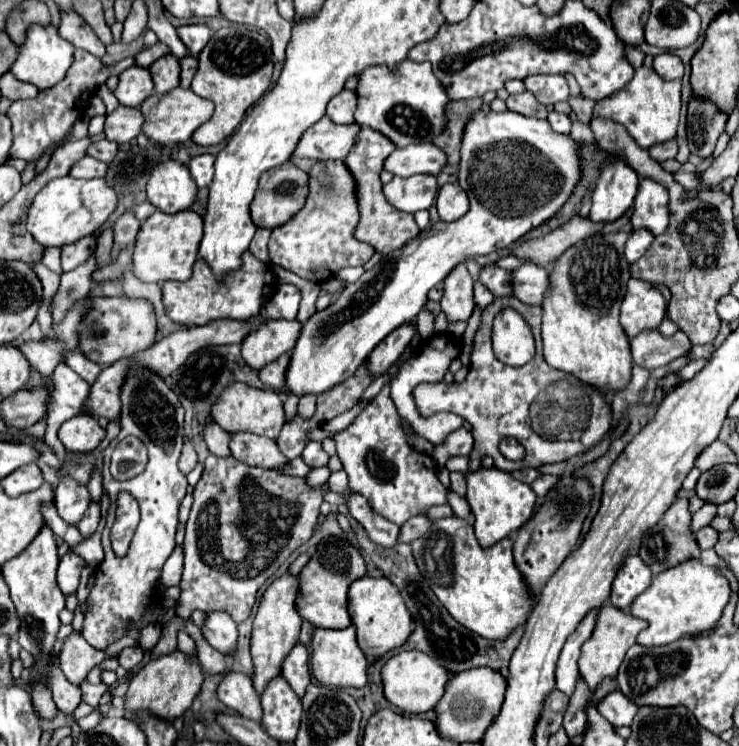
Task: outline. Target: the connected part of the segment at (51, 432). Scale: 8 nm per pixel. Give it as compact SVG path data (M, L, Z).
M60 363L52 375L54 387L52 387L52 401L50 401L50 413L46 417L46 443L54 449L58 459L66 459L70 453L64 449L64 445L58 441L56 431L58 427L74 417L74 415L86 415L86 401L90 395L90 385L82 381L68 365Z

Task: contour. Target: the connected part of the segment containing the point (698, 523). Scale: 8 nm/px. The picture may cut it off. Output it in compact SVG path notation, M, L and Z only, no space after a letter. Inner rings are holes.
M706 503L698 513L692 515L692 531L698 531L698 529L710 525L714 517L716 517L716 505Z

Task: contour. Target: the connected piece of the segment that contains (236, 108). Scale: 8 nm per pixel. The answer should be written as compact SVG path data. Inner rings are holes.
M224 27L212 33L208 45L198 55L200 67L192 79L192 91L214 103L214 113L204 127L192 133L192 141L198 145L218 145L228 139L244 119L246 111L264 95L272 81L274 55L270 39L262 31L252 27Z

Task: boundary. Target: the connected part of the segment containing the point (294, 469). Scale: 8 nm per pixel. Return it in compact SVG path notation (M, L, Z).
M302 457L292 459L292 461L288 463L288 467L284 467L284 473L288 473L288 475L296 475L296 477L306 477L310 471L312 471L312 467L308 467L308 465L304 463Z

